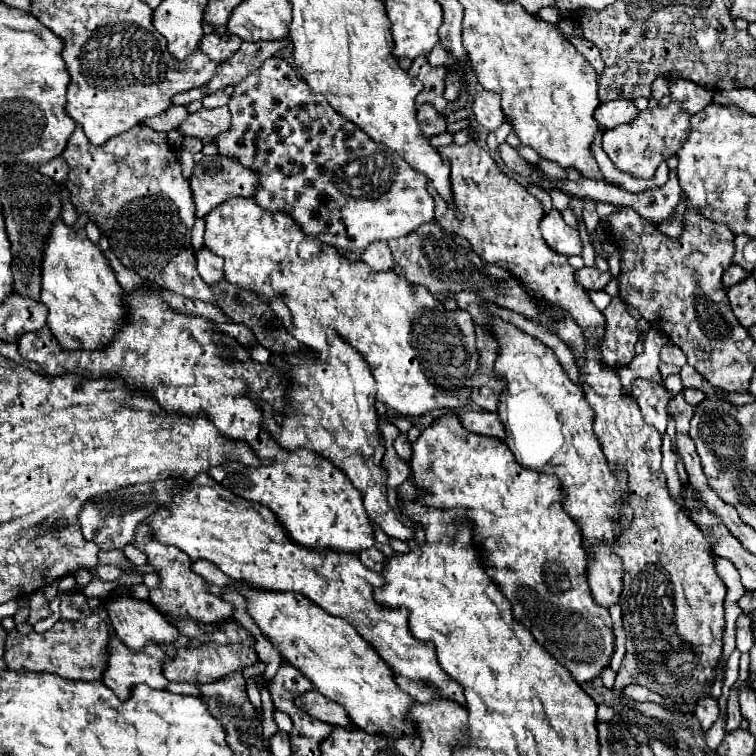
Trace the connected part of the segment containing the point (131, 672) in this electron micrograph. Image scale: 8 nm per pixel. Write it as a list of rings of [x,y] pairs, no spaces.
[[[112,636],[110,660],[102,682],[114,690],[120,700],[128,700],[132,688],[138,684],[148,684],[150,688],[164,690],[168,686],[168,680],[162,674],[164,660],[166,654],[156,644],[150,644],[142,652],[132,652]]]

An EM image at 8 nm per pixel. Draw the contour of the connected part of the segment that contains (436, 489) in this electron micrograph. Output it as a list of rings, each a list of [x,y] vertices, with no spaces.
[[[452,412],[442,414],[418,436],[416,442],[412,442],[412,458],[408,466],[414,486],[422,492],[420,504],[444,510],[464,508],[464,516],[474,530],[474,542],[482,552],[480,556],[486,574],[500,586],[500,592],[512,604],[514,618],[532,632],[536,642],[544,646],[578,684],[596,678],[612,658],[614,634],[608,626],[608,610],[598,606],[588,590],[586,550],[580,544],[576,522],[572,522],[562,510],[564,492],[560,490],[560,482],[552,476],[532,474],[532,470],[520,468],[502,440],[464,430],[460,418]]]

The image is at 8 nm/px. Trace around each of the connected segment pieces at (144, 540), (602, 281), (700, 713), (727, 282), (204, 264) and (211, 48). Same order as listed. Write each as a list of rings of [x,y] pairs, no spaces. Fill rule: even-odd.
[[[138,526],[136,530],[136,546],[148,554],[148,562],[158,570],[158,576],[160,576],[160,586],[156,590],[150,592],[150,600],[164,612],[164,614],[170,614],[172,618],[190,618],[190,620],[196,620],[196,622],[202,622],[202,624],[218,624],[226,618],[232,618],[234,614],[234,606],[230,602],[224,602],[220,600],[218,596],[210,594],[206,588],[208,584],[204,582],[204,578],[200,578],[198,574],[194,574],[190,570],[190,558],[186,558],[180,550],[176,550],[174,546],[164,546],[160,542],[156,542],[152,536],[150,536],[150,530],[148,526]]]
[[[580,268],[576,272],[576,280],[586,288],[586,290],[604,290],[604,286],[610,282],[610,272],[600,272],[598,268]]]
[[[708,698],[708,702],[700,702],[698,708],[696,708],[696,718],[698,718],[702,730],[708,730],[720,718],[718,702],[712,700],[712,698]]]
[[[728,266],[728,270],[724,272],[724,278],[722,278],[722,282],[724,282],[724,286],[726,288],[730,288],[730,286],[734,286],[736,282],[740,282],[740,280],[744,280],[748,276],[748,272],[744,270],[744,268],[740,268],[740,266]]]
[[[202,246],[198,252],[196,252],[196,268],[198,268],[198,274],[200,278],[206,282],[206,284],[214,284],[218,280],[224,278],[224,272],[222,272],[222,258],[212,254],[206,246]]]
[[[208,34],[202,38],[200,50],[214,62],[224,62],[228,60],[238,48],[240,48],[242,40],[236,38],[234,34],[228,34],[228,38],[220,38],[218,34]]]

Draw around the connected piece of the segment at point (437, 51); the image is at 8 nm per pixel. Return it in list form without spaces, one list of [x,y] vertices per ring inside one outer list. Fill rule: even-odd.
[[[434,46],[426,58],[428,58],[428,62],[430,62],[432,66],[444,66],[444,64],[450,62],[448,52],[444,52],[442,46]]]

